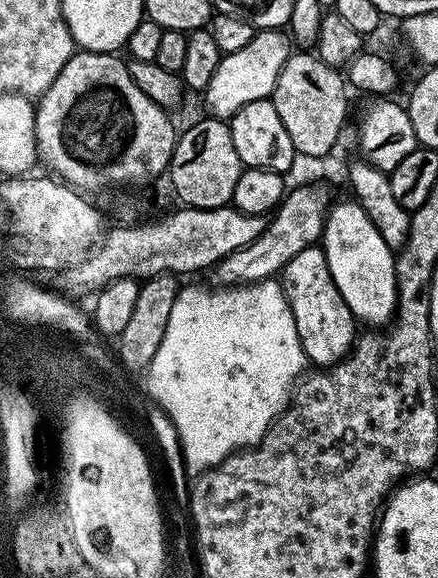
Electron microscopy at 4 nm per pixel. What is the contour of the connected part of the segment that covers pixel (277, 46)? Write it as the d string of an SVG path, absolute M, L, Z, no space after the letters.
M279 29L256 30L253 41L245 45L245 49L237 49L237 53L223 56L217 65L217 73L213 73L213 81L209 81L205 98L212 116L224 121L230 120L242 107L249 105L249 101L270 99L277 77L285 65L285 61L293 53L293 43L286 34Z

